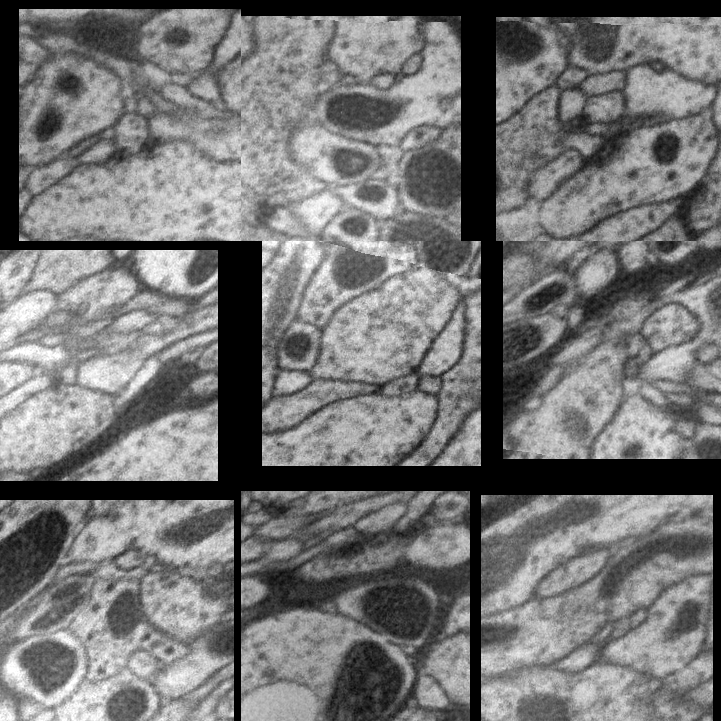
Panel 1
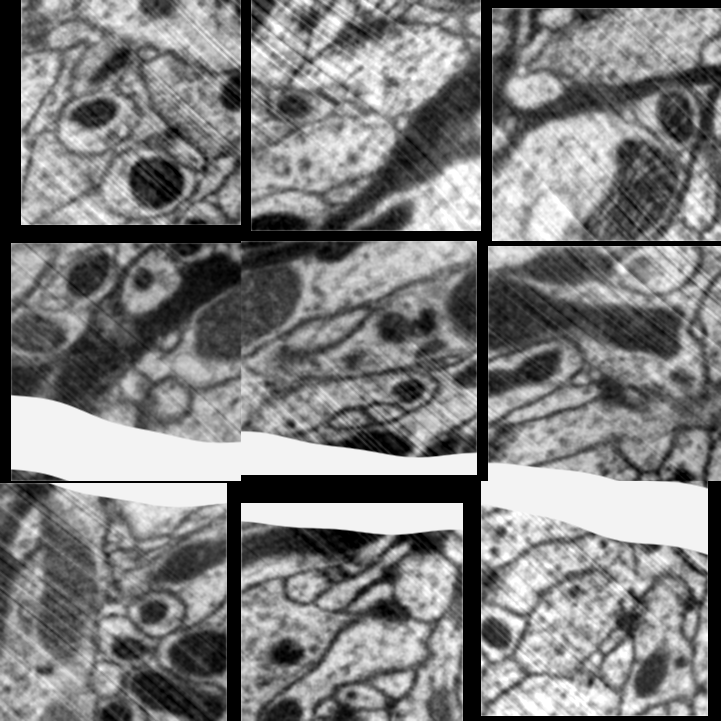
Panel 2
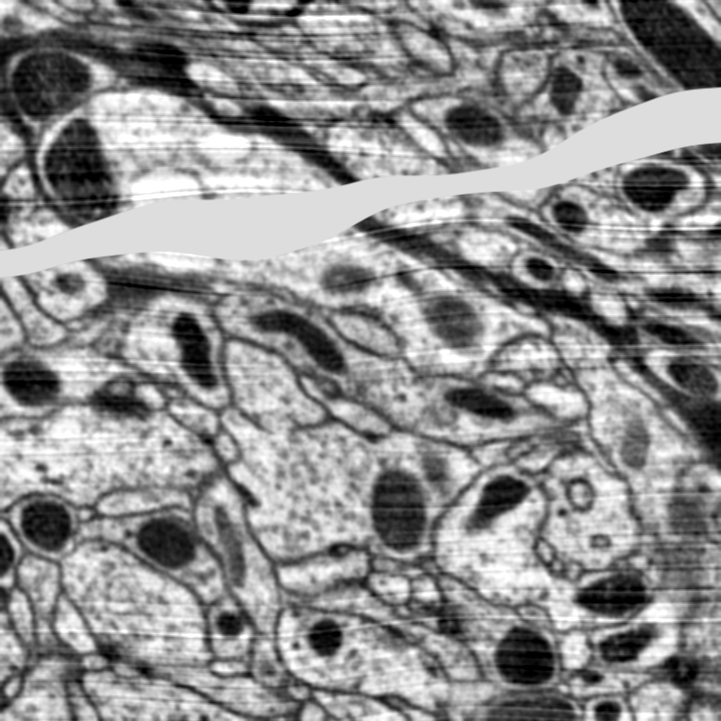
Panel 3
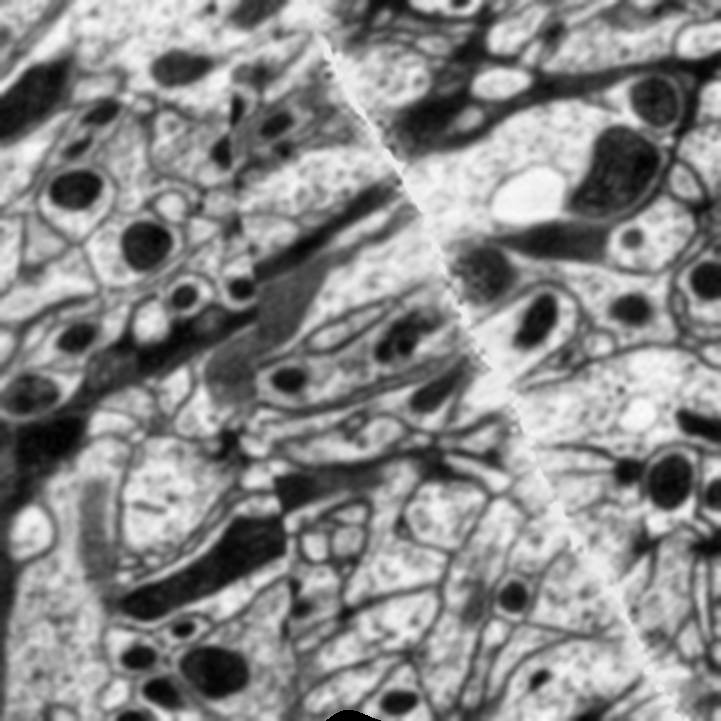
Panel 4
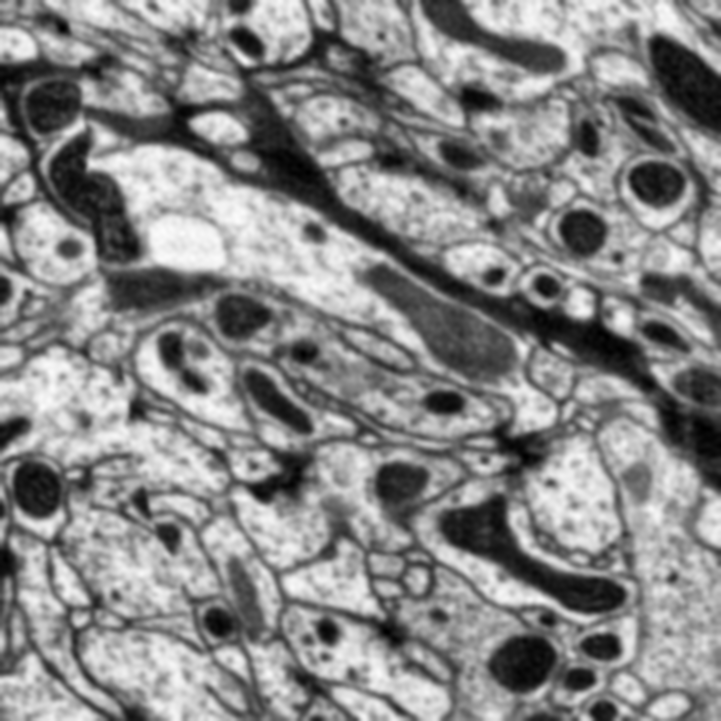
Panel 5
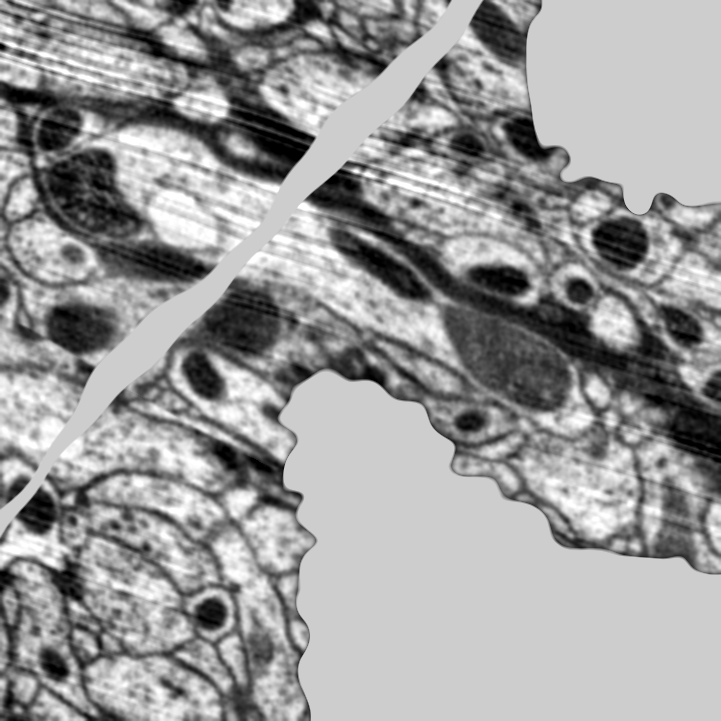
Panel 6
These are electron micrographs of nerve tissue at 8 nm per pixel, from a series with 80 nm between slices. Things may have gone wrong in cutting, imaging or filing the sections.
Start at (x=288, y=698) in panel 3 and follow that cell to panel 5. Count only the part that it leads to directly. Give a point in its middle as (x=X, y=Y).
(x=228, y=691)

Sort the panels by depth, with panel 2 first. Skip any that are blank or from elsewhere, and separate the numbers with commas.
2, 6, 4, 5, 1, 3

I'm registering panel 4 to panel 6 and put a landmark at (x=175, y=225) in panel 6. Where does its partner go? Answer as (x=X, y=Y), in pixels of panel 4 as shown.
(x=536, y=203)

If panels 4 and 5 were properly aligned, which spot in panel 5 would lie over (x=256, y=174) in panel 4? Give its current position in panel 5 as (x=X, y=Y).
(x=471, y=201)

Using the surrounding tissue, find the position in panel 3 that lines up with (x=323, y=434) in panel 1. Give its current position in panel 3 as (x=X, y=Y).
(x=199, y=720)

